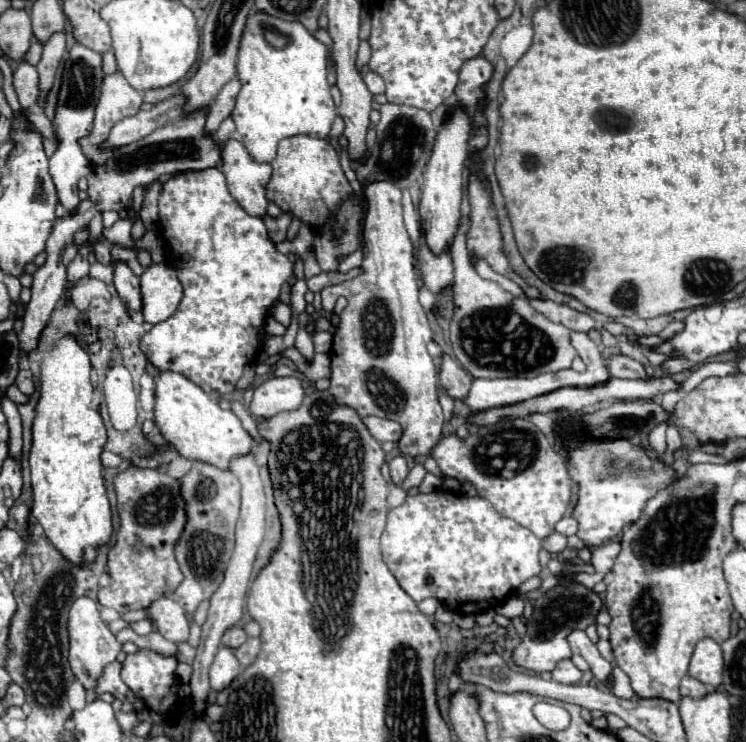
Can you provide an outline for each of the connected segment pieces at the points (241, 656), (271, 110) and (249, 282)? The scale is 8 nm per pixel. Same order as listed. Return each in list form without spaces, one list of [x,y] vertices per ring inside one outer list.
[[[248,638],[240,648],[234,650],[234,654],[242,666],[252,664],[254,658],[258,656],[258,652],[260,652],[260,640],[258,638]]]
[[[260,10],[248,14],[248,24],[244,26],[238,48],[238,80],[242,82],[242,88],[236,96],[232,120],[236,124],[238,138],[256,162],[272,162],[276,158],[278,142],[290,136],[302,134],[328,138],[330,126],[338,112],[330,96],[330,84],[326,80],[326,56],[326,46],[316,40],[300,22],[286,22]]]
[[[220,168],[186,172],[184,176],[176,176],[164,182],[158,210],[160,234],[168,246],[168,256],[178,272],[184,296],[178,304],[178,310],[168,320],[152,326],[152,330],[142,338],[140,348],[158,370],[178,372],[208,394],[212,390],[230,394],[234,392],[244,366],[252,364],[260,352],[260,330],[264,330],[268,308],[280,300],[280,292],[286,282],[292,286],[298,280],[294,276],[294,262],[276,250],[266,232],[264,220],[260,216],[246,214],[242,206],[230,196],[226,178]]]

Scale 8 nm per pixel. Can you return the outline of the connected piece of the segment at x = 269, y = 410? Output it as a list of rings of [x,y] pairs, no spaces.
[[[268,378],[254,388],[254,398],[250,402],[250,412],[256,418],[272,418],[284,410],[296,410],[302,404],[304,388],[302,380],[288,378]]]

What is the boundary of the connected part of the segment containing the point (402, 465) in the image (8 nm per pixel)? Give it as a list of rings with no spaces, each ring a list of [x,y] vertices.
[[[396,456],[388,464],[390,464],[390,476],[392,476],[392,480],[400,486],[406,480],[406,476],[408,476],[408,462],[406,462],[406,458],[404,456]]]

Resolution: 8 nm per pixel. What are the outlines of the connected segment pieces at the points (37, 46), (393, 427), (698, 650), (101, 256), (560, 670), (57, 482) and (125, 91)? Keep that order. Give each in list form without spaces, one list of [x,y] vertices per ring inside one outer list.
[[[36,36],[32,38],[32,42],[30,42],[30,48],[28,48],[28,52],[26,52],[26,62],[28,64],[32,64],[32,66],[36,66],[38,62],[40,62],[40,56],[42,56],[42,44],[36,40]]]
[[[366,416],[364,424],[378,442],[386,442],[386,440],[398,442],[402,436],[402,426],[394,420],[386,420],[386,418],[378,418],[378,416]]]
[[[704,638],[696,644],[688,674],[706,686],[716,688],[722,682],[724,659],[720,644],[712,638]]]
[[[100,238],[96,244],[94,244],[94,254],[96,254],[96,260],[100,264],[110,264],[112,262],[112,256],[110,256],[110,250],[112,250],[112,244],[104,238]]]
[[[562,660],[552,672],[552,680],[562,684],[578,684],[580,678],[582,678],[582,672],[572,664],[572,660]]]
[[[64,334],[58,338],[40,362],[40,398],[36,404],[36,416],[32,424],[32,514],[38,518],[48,540],[64,554],[66,560],[80,564],[86,546],[102,546],[112,536],[112,510],[102,480],[100,454],[106,444],[106,428],[98,410],[92,408],[92,364],[84,348],[80,348],[76,336]]]
[[[120,72],[104,76],[102,94],[96,106],[94,130],[80,140],[84,156],[92,164],[104,164],[112,156],[112,152],[102,152],[98,146],[108,138],[112,126],[126,116],[134,116],[140,110],[140,104],[142,94],[134,90]]]

